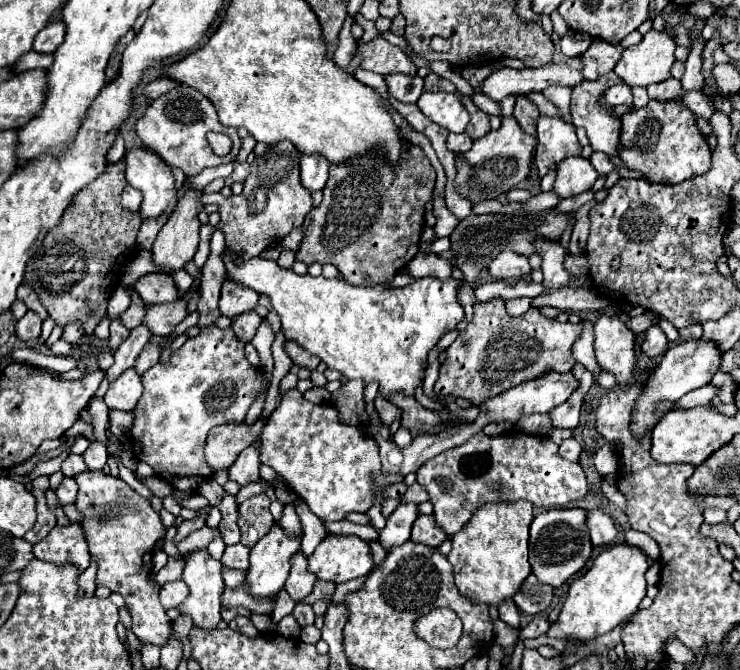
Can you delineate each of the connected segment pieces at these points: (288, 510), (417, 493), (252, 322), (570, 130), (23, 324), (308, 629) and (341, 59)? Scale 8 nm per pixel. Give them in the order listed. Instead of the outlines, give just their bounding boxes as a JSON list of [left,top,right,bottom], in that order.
[[278,504,302,536],[400,484,428,504],[232,310,262,342],[535,116,582,178],[16,312,42,342],[299,625,321,645],[334,14,358,68]]

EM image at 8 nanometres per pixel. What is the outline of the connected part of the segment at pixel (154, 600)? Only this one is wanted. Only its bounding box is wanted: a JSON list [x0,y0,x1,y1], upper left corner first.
[74,470,172,648]

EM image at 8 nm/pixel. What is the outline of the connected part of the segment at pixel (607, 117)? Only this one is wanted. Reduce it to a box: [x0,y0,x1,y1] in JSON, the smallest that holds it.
[570,72,622,156]

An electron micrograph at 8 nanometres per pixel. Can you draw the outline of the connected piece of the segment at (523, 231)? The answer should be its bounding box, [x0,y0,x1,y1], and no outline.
[450,208,568,280]

